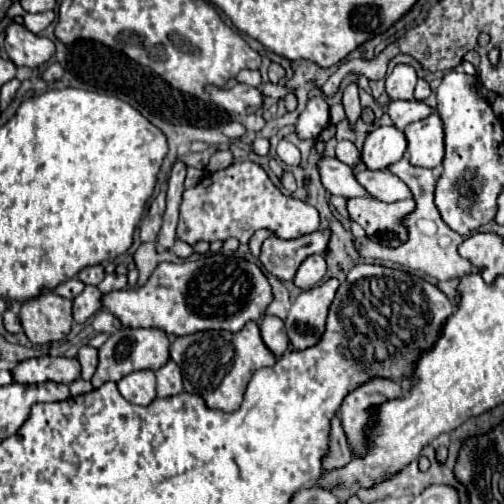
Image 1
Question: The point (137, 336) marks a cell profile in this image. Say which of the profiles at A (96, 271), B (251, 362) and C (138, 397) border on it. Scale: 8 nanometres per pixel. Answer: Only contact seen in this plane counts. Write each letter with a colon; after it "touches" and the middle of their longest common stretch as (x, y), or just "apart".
A: apart
B: touches (169, 351)
C: touches (136, 370)

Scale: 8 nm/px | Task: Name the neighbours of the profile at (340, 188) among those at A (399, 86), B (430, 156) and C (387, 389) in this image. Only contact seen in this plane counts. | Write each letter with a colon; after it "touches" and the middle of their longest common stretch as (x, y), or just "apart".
A: apart
B: apart
C: apart

